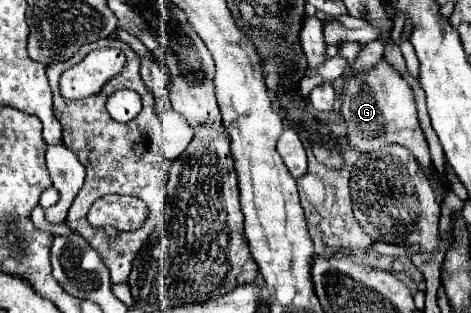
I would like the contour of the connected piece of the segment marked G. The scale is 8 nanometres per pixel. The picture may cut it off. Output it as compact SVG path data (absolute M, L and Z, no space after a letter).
M342 41L338 43L338 53L348 61L348 69L344 71L344 85L342 85L342 117L348 127L348 141L356 151L368 153L376 151L386 145L402 145L412 155L416 161L420 161L420 169L424 171L426 179L430 179L432 185L440 189L442 199L450 193L450 183L446 181L446 175L442 175L430 157L430 149L426 143L426 137L420 129L418 123L418 109L414 101L414 91L406 83L406 79L382 57L370 71L360 71L352 73L354 61L358 53L362 51L362 43L356 41Z

